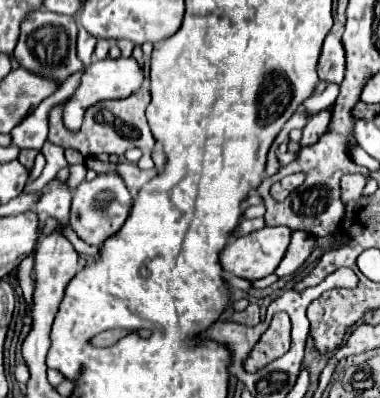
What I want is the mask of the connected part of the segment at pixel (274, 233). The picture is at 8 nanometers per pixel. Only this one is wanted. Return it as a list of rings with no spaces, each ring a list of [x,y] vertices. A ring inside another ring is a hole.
[[[265,226],[263,230],[257,230],[257,232],[251,232],[247,236],[239,236],[235,240],[231,240],[223,254],[221,254],[221,264],[223,264],[223,270],[225,272],[231,272],[235,276],[241,276],[241,278],[247,278],[247,280],[259,280],[259,278],[265,278],[269,274],[275,272],[275,268],[279,266],[281,258],[285,256],[287,252],[287,246],[291,242],[291,228],[287,226]]]

